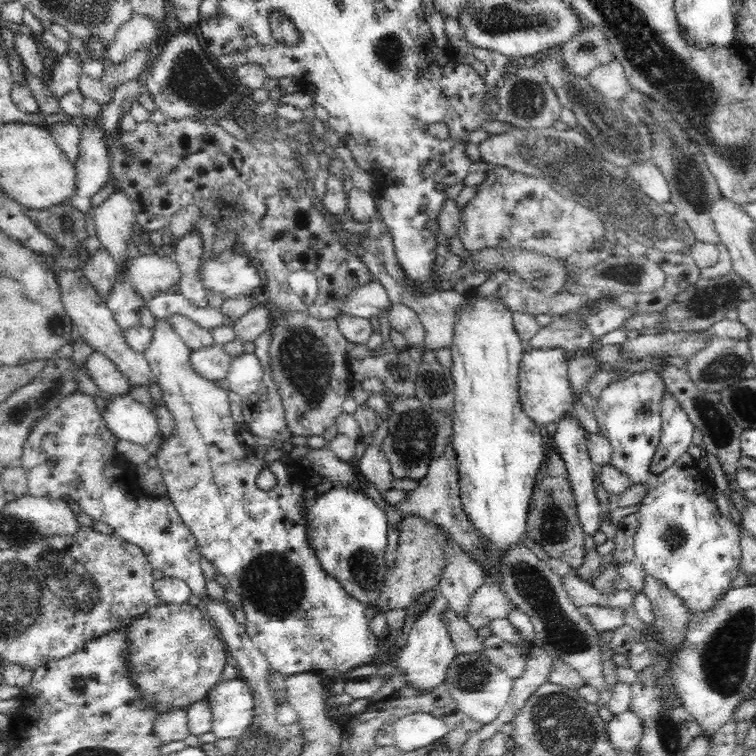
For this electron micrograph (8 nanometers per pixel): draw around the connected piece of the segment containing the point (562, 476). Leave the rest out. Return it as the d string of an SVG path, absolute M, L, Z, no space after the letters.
M550 452L542 461L530 499L527 536L538 543L552 558L568 562L575 573L586 556L584 529L577 515L577 502L571 487L565 462L559 452Z

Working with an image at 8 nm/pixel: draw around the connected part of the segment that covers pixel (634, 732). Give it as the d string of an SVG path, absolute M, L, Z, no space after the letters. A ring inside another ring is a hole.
M628 709L607 724L607 734L614 749L634 753L644 735L644 728L641 719Z

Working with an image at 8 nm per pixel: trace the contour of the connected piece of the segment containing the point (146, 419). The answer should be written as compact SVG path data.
M126 394L113 395L107 407L101 411L104 426L118 440L148 445L160 432L158 418L146 405Z

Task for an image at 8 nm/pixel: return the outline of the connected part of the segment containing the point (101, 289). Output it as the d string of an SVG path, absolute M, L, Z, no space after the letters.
M103 247L98 248L98 254L83 266L84 275L90 281L90 285L98 290L98 295L102 295L103 302L106 304L108 293L116 280L115 274L117 266L113 256L110 255Z

